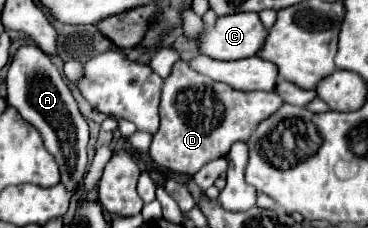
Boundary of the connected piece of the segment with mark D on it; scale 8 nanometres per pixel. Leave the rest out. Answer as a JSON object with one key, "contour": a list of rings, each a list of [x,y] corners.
{"contour":[[[184,60],[174,66],[170,78],[162,86],[160,102],[160,128],[152,136],[150,158],[156,166],[194,176],[204,164],[226,158],[232,144],[248,142],[258,124],[270,118],[282,106],[282,98],[276,92],[242,92],[228,84],[210,80],[188,68]]]}

